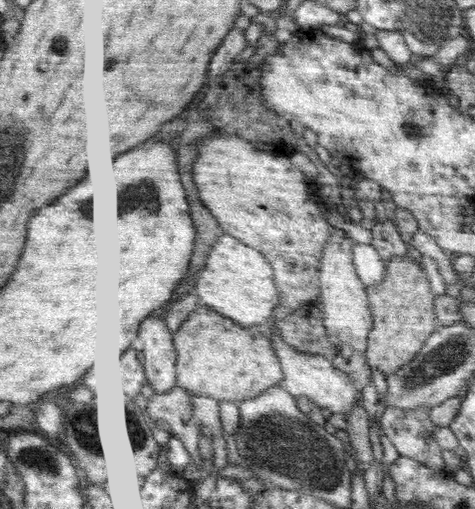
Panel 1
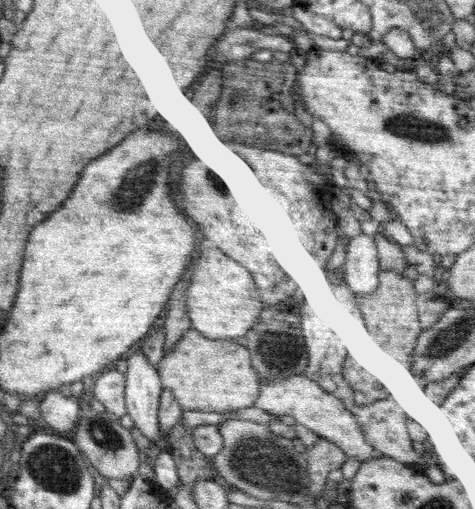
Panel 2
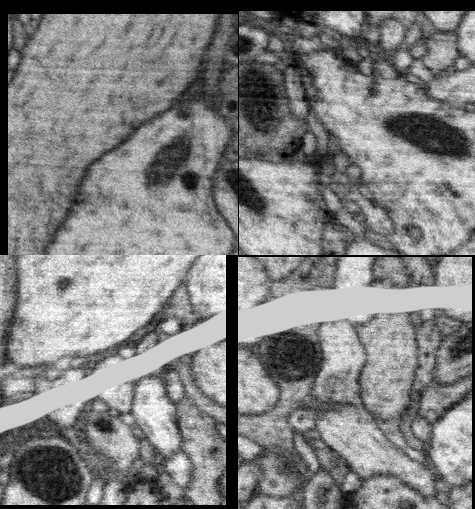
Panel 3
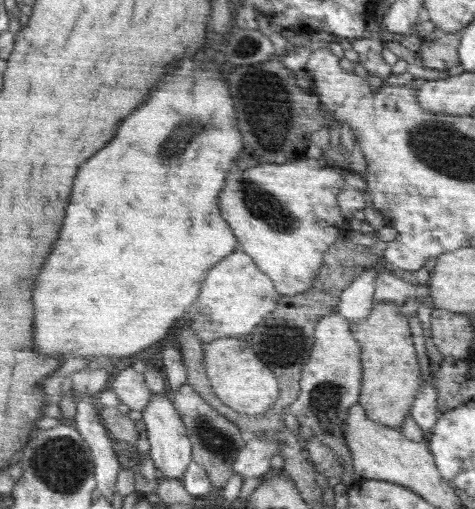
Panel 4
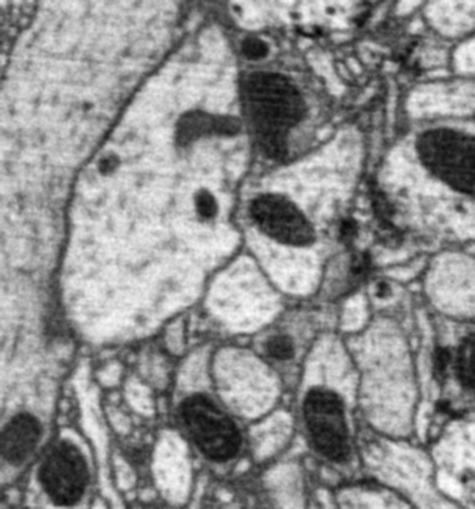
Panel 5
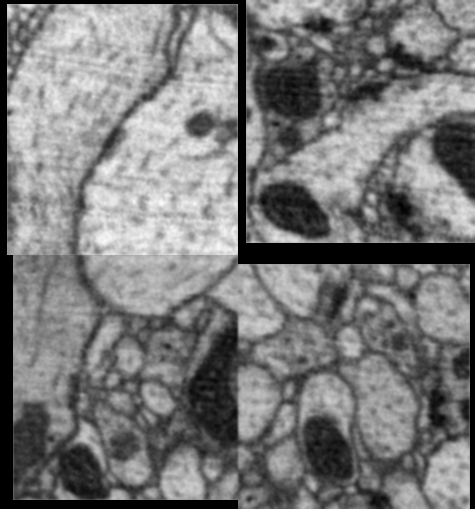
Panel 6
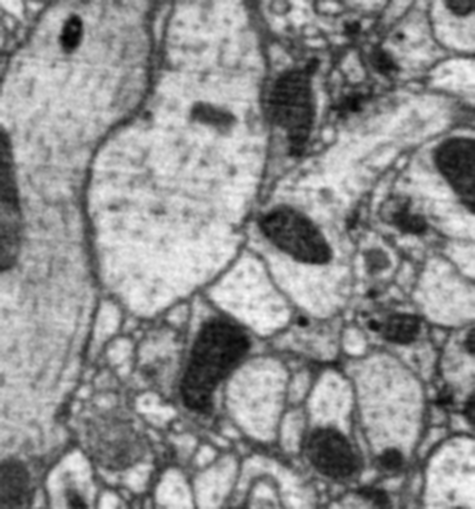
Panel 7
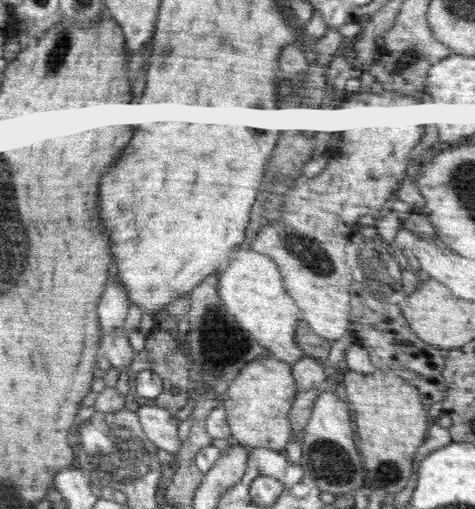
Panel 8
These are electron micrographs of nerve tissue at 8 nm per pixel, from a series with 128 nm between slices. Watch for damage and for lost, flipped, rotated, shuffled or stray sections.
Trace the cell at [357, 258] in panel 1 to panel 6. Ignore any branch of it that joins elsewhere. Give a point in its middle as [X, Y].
[350, 343]

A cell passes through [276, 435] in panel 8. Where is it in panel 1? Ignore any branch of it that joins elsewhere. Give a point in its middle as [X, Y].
[216, 356]

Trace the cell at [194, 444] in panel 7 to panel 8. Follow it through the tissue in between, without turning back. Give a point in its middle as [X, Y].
[188, 478]

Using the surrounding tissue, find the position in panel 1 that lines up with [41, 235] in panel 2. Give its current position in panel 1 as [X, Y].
[37, 233]

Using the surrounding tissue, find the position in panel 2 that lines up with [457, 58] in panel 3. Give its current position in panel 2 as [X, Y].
[467, 49]

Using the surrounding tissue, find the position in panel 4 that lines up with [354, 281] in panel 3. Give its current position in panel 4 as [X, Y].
[359, 292]

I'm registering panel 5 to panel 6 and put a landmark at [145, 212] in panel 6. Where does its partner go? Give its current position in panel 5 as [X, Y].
[139, 208]

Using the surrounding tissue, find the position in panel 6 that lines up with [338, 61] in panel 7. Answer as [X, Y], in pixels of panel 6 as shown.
[344, 52]

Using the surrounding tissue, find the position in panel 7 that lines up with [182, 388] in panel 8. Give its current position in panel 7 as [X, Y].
[182, 377]

